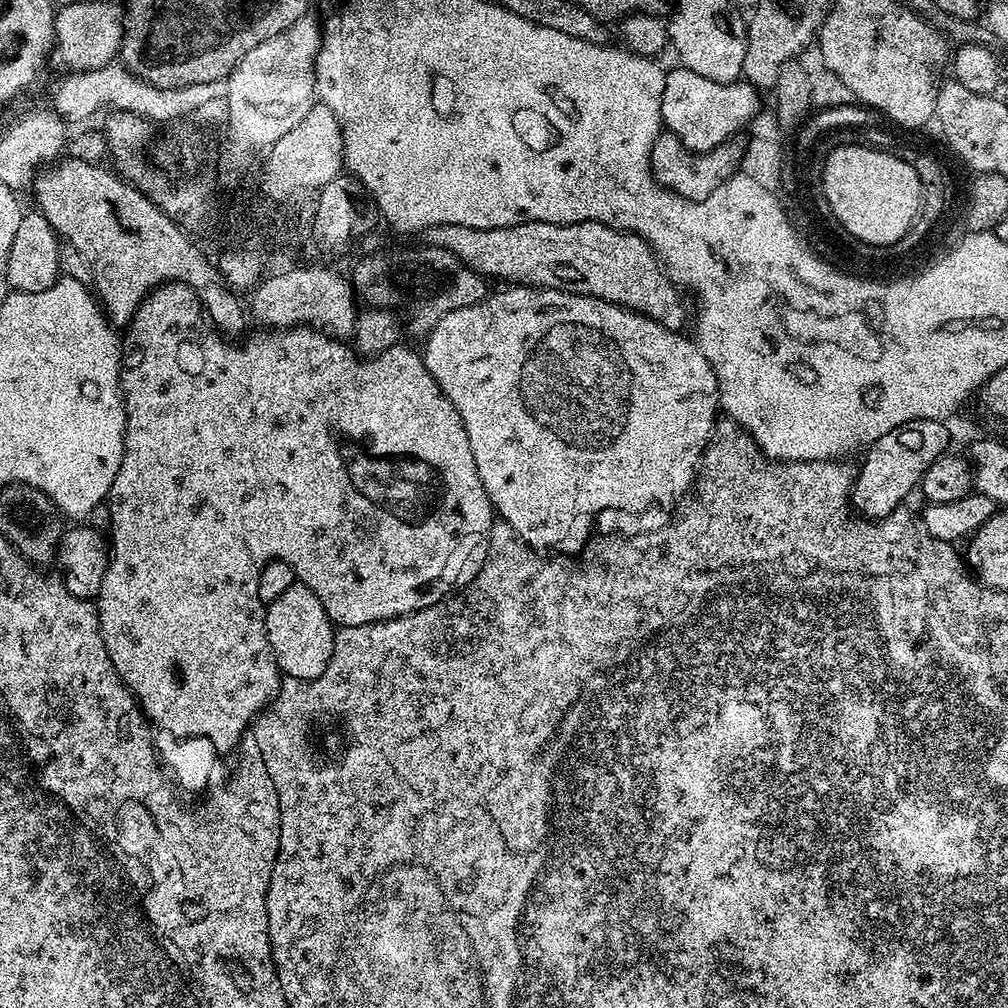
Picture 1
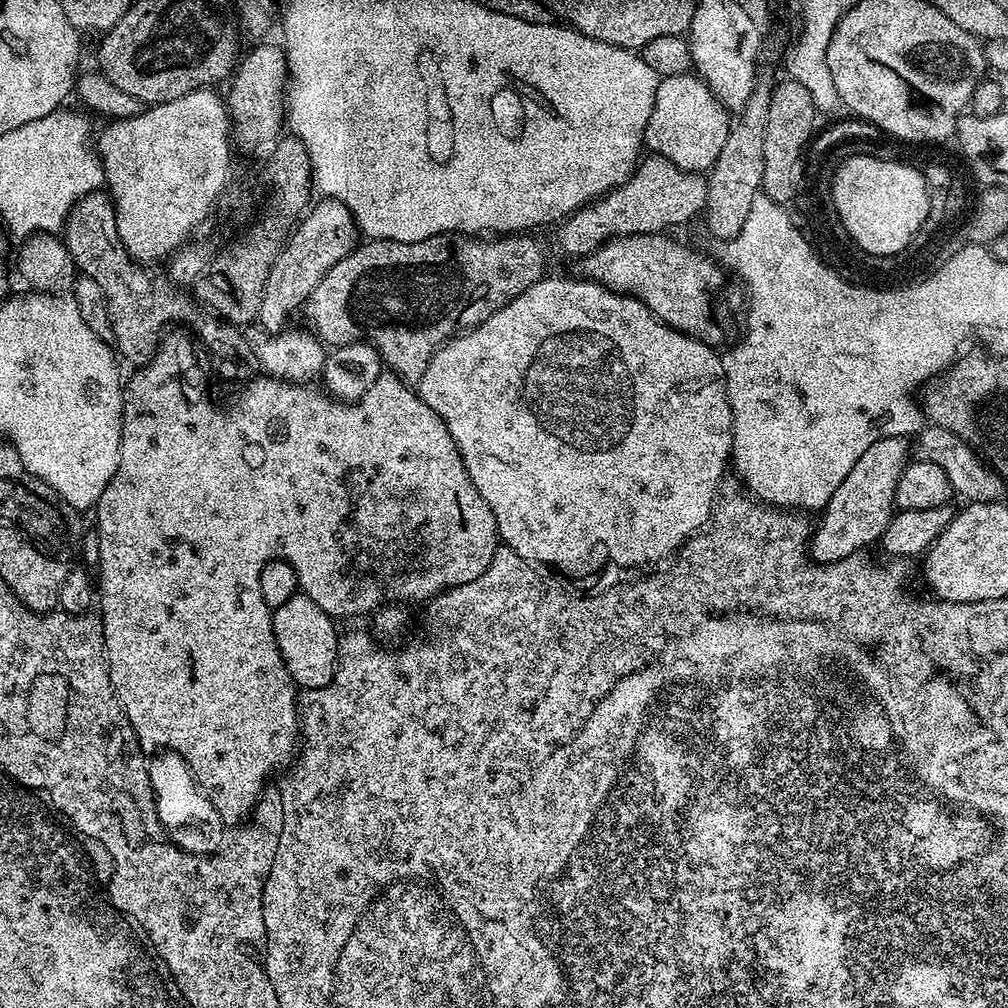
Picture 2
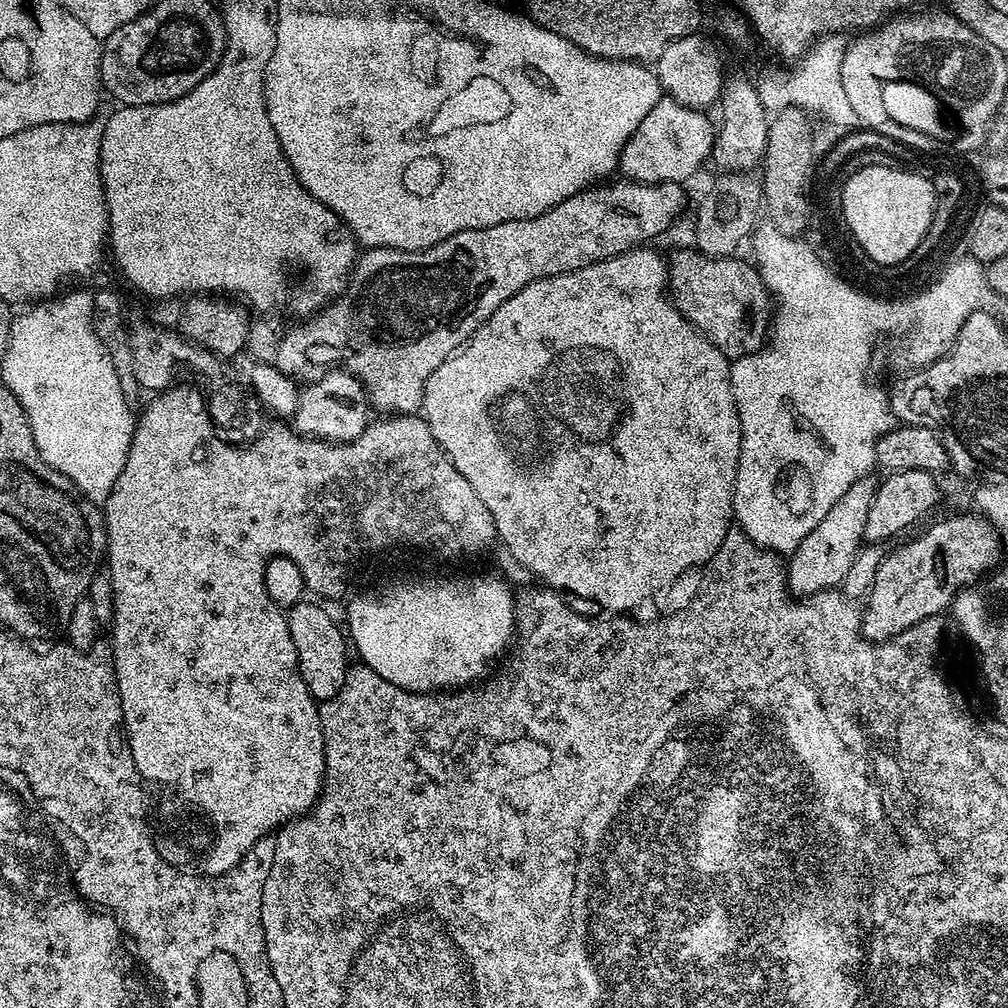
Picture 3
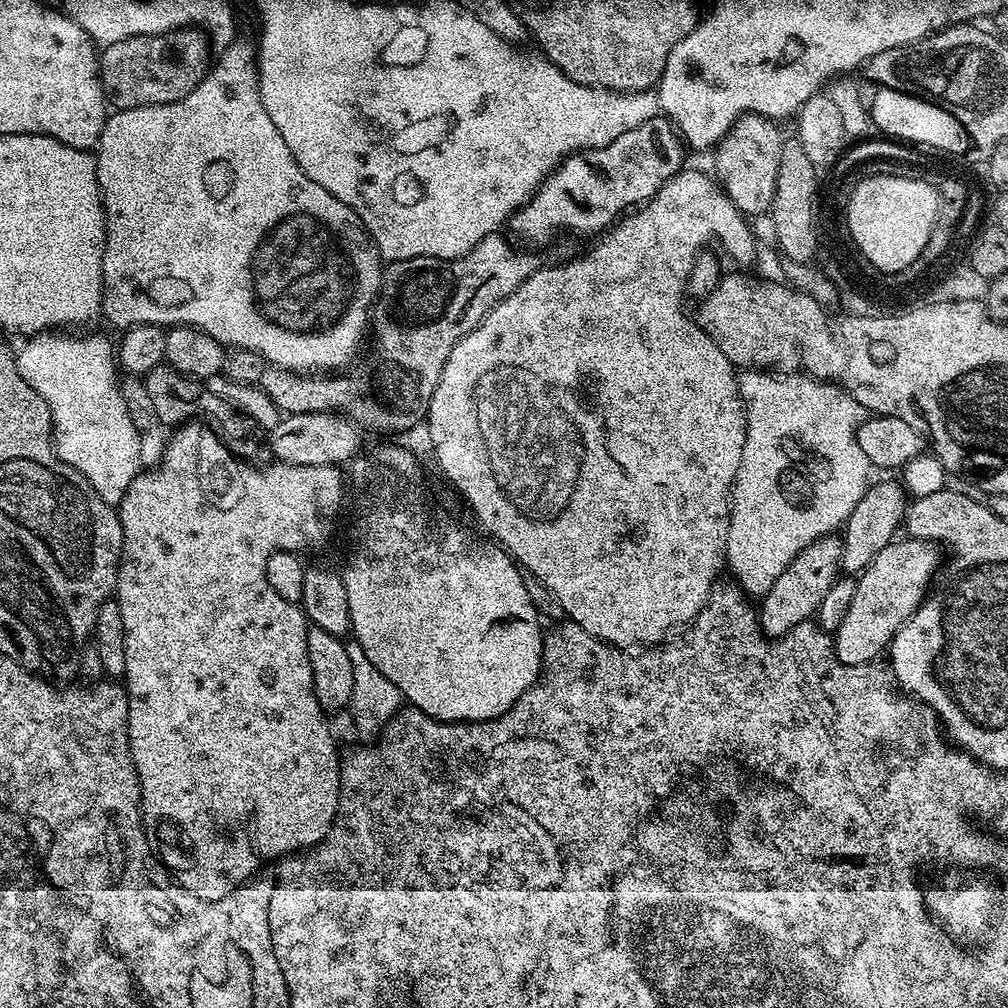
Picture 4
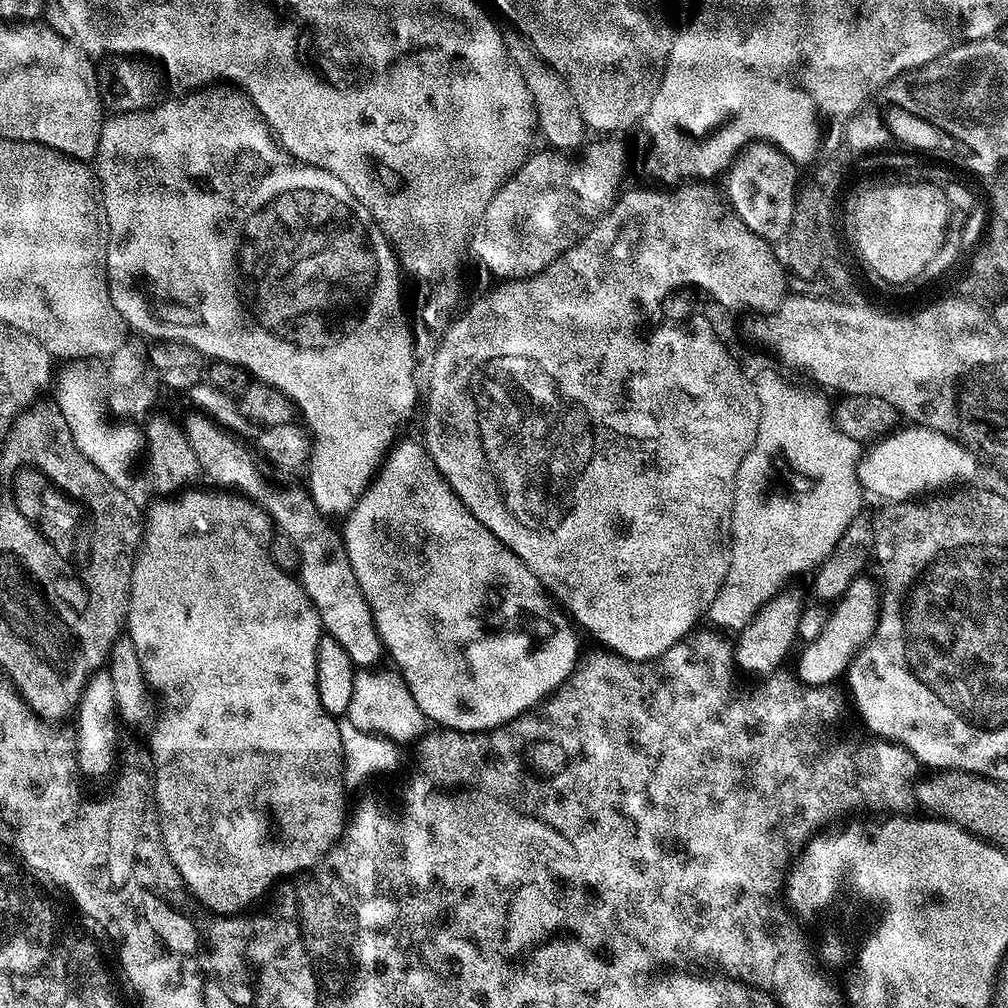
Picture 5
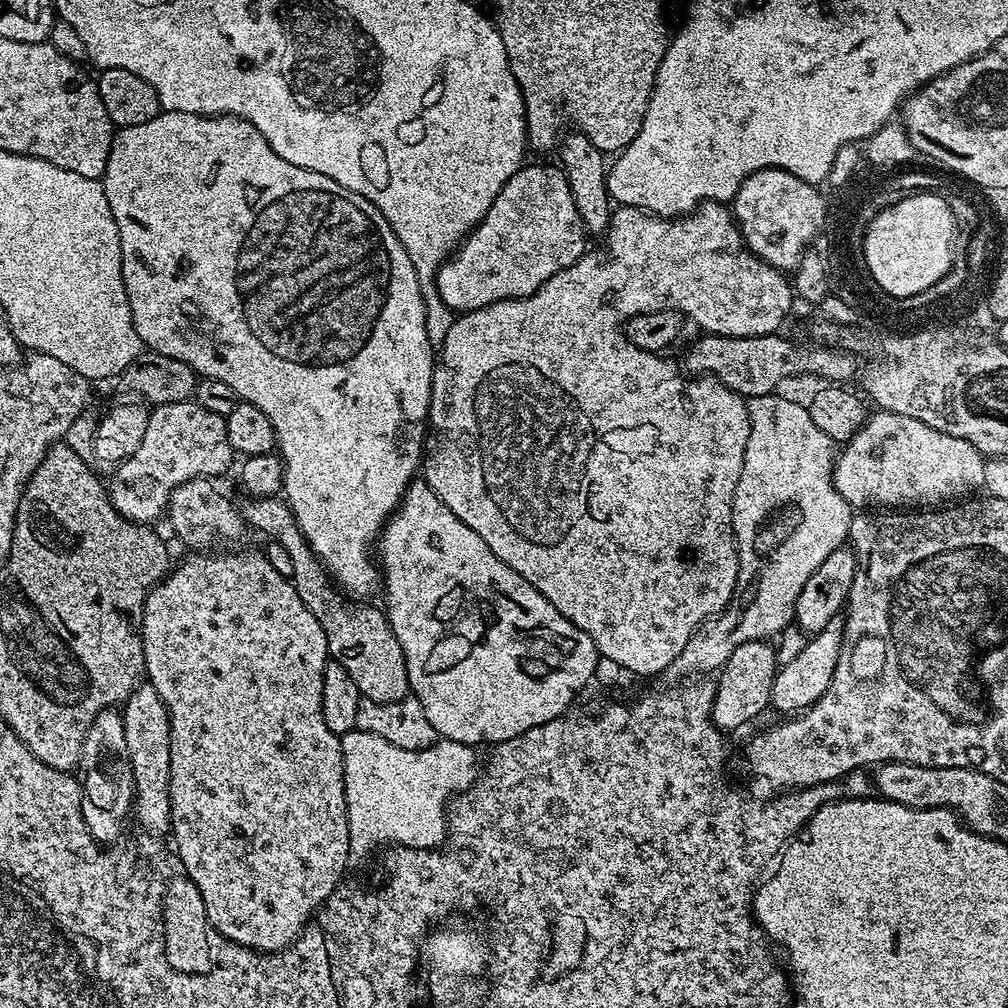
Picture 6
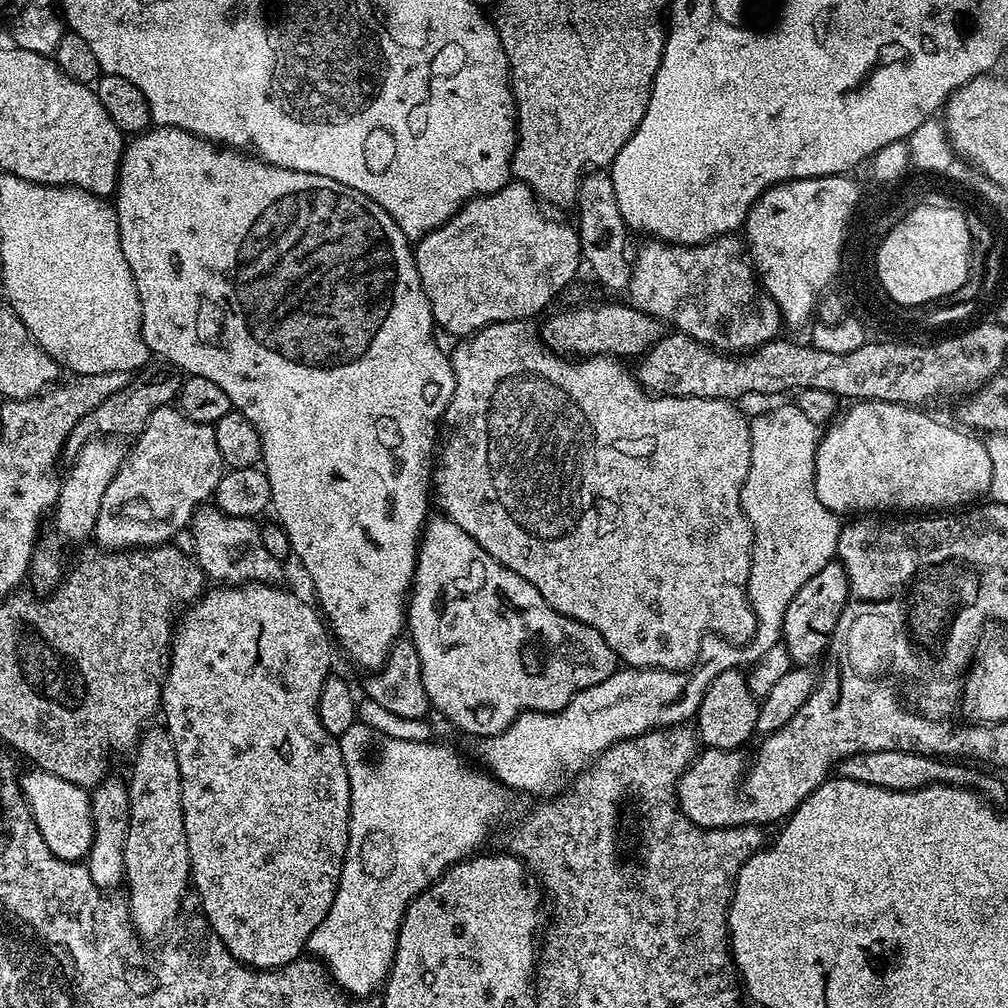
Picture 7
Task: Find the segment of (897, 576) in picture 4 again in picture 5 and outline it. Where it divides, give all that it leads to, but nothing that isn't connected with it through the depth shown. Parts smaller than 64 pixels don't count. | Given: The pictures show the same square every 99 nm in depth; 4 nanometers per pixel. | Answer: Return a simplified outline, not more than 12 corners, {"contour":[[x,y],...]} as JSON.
{"contour":[[862,574],[835,601],[795,675],[828,686],[847,673],[880,615]]}

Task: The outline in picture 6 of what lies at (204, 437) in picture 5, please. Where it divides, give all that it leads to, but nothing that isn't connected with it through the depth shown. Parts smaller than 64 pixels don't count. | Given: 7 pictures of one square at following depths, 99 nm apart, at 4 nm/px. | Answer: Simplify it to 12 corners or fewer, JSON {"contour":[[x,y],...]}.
{"contour":[[244,499],[361,697],[410,692],[387,615],[341,595],[283,499]]}

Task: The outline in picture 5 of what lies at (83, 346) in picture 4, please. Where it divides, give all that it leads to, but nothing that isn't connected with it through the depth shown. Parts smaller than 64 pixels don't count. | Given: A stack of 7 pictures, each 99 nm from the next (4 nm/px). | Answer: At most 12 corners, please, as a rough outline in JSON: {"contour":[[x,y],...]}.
{"contour":[[55,373],[54,403],[80,452],[113,486],[142,452],[135,423],[110,418],[102,376]]}

